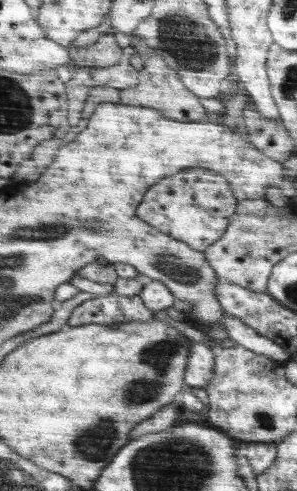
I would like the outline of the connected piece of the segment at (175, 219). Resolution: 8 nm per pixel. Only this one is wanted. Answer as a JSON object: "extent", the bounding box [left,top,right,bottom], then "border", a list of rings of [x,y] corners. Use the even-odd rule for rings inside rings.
{"extent":[137,168,237,252],"border":[[[186,168],[160,180],[160,185],[152,185],[152,193],[148,193],[140,203],[137,217],[203,252],[223,237],[237,208],[235,193],[225,177],[211,169]]]}

